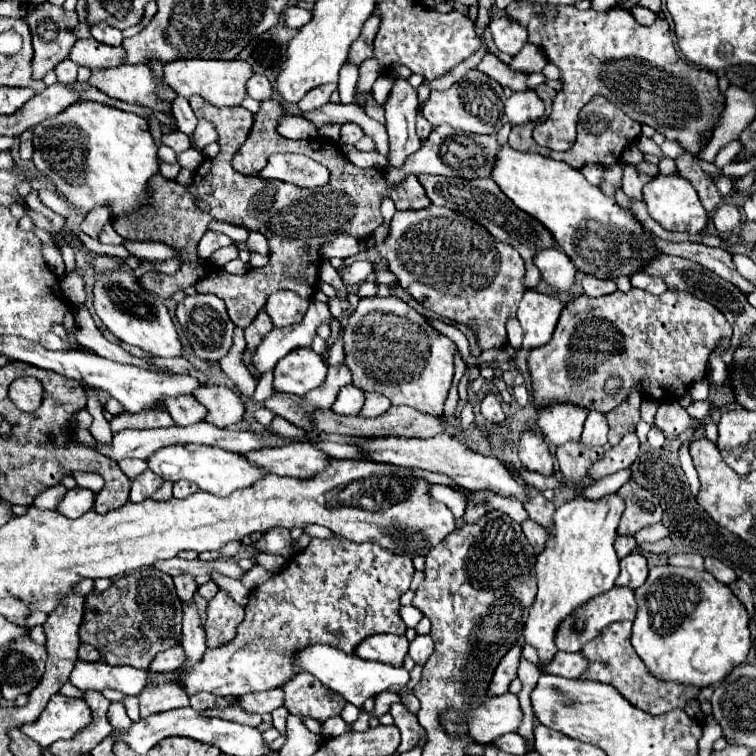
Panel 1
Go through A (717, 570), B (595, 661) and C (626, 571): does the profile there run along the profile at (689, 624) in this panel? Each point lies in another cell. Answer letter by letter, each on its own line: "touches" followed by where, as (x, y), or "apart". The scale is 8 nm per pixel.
A: touches (715, 577)
B: touches (650, 669)
C: touches (644, 581)

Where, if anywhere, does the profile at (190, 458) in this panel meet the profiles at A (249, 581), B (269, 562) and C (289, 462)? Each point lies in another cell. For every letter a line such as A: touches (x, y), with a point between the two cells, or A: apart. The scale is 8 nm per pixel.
A: apart
B: apart
C: touches (253, 464)

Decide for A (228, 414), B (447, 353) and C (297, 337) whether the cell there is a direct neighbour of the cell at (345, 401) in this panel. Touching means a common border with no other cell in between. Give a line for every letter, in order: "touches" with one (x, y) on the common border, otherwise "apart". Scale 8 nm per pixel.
A: apart
B: touches (358, 388)
C: apart

